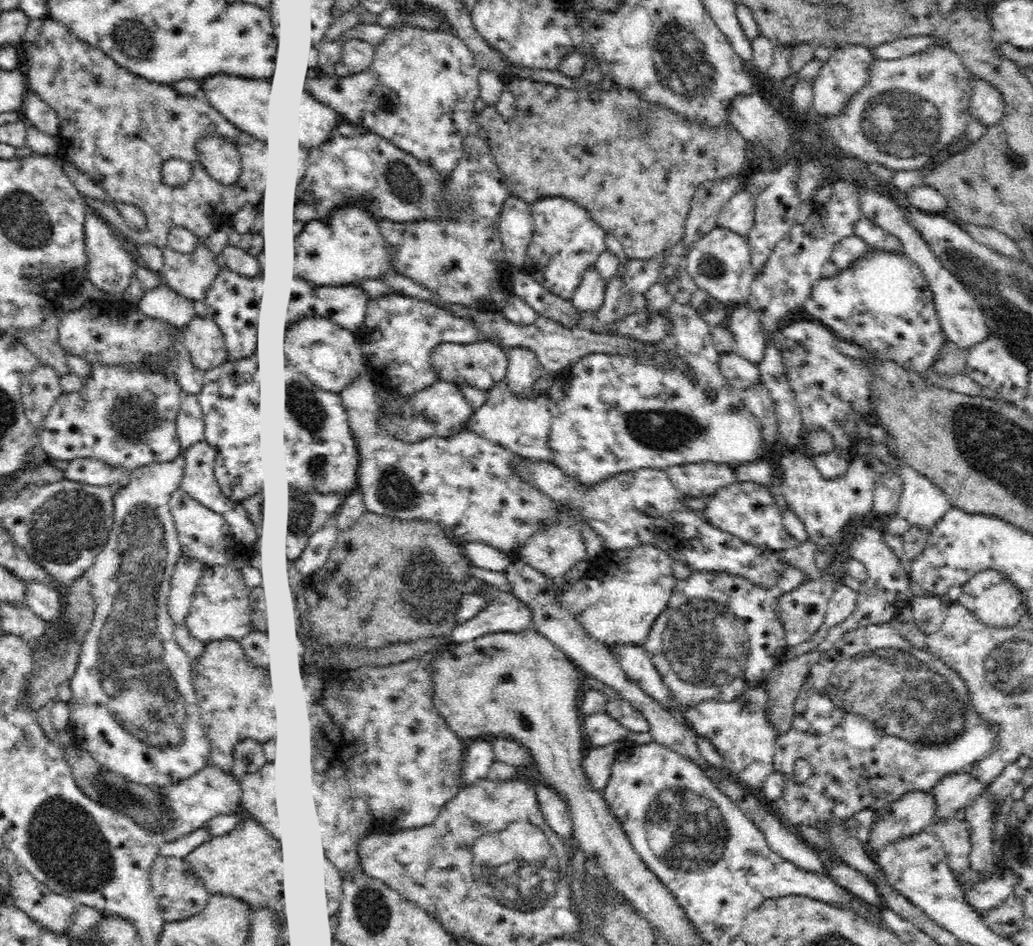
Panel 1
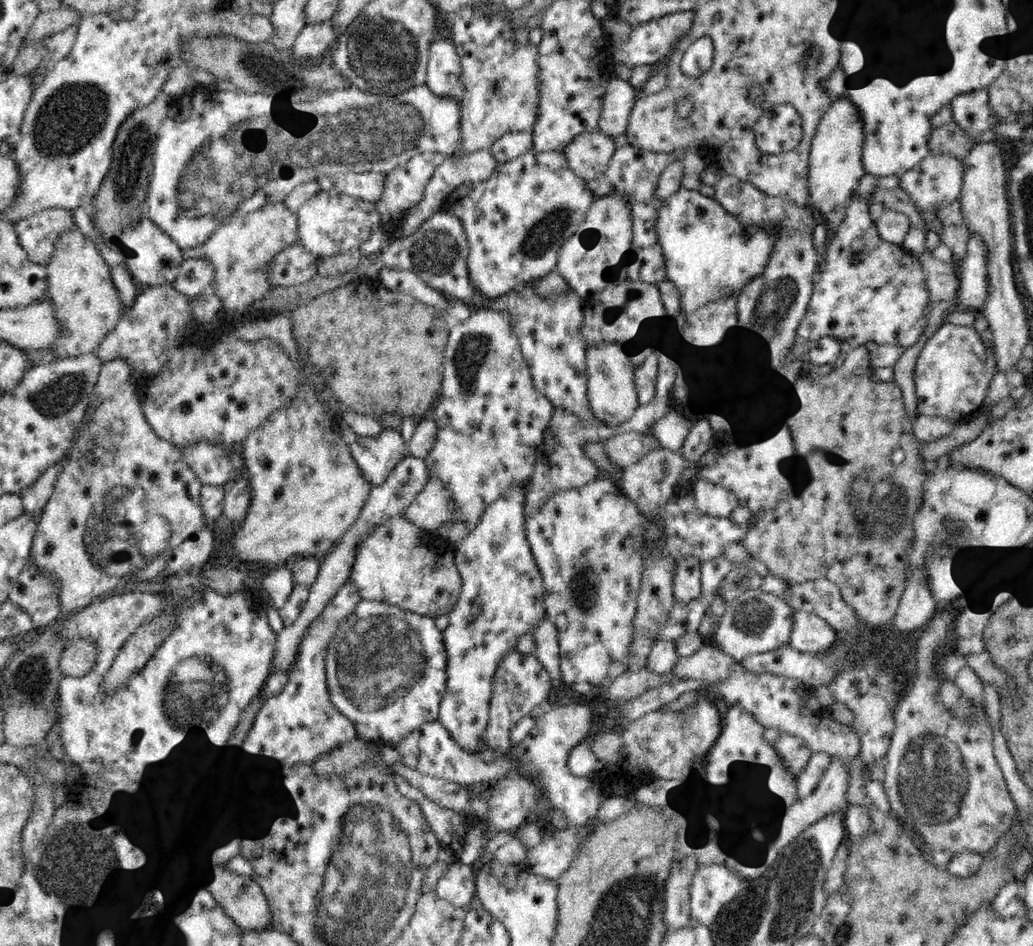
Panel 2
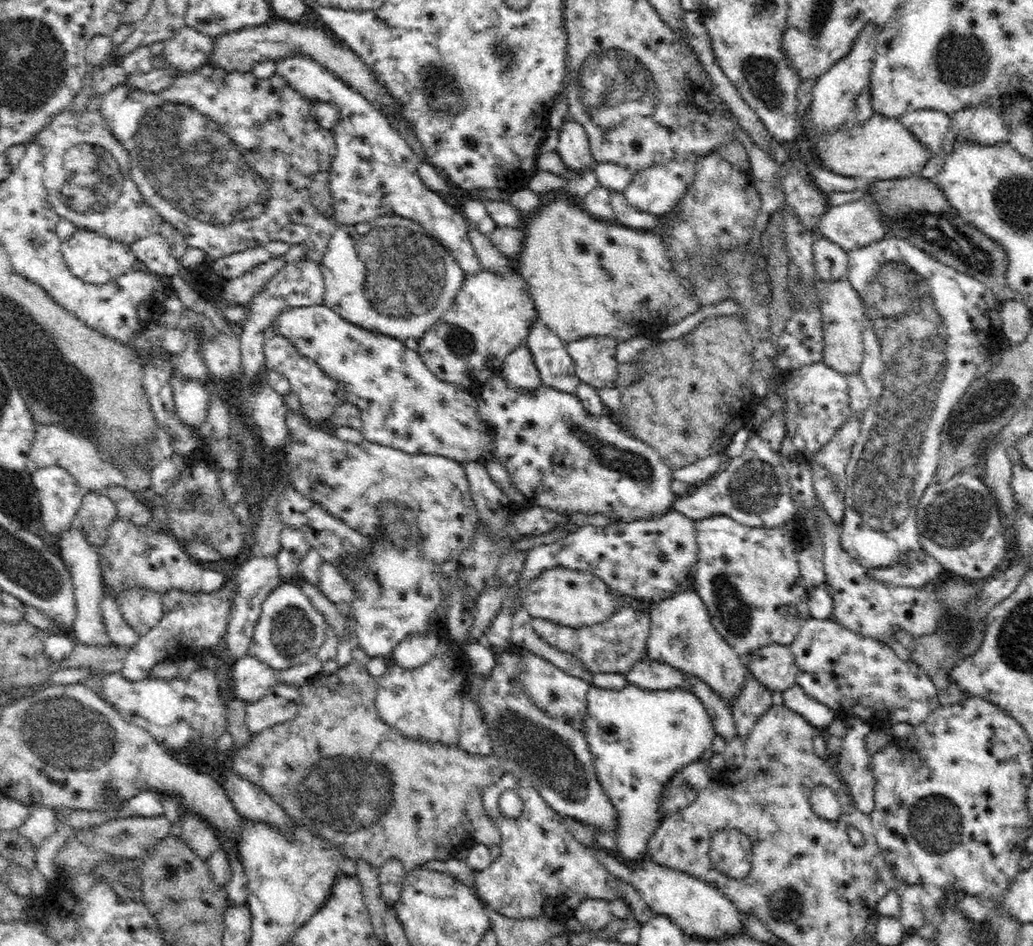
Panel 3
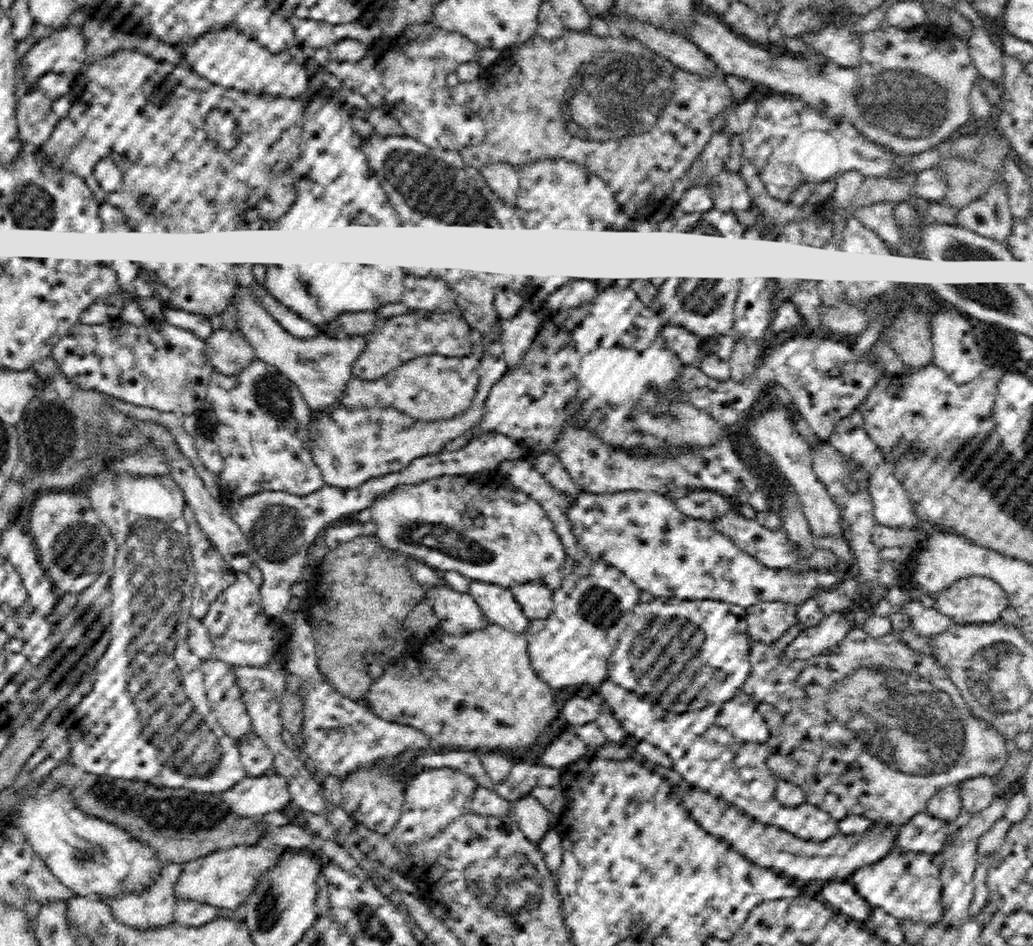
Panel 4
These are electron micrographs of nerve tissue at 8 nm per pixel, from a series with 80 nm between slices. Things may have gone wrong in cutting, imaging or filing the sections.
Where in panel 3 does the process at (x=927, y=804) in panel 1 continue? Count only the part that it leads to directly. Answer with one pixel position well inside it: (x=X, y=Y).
(x=237, y=50)

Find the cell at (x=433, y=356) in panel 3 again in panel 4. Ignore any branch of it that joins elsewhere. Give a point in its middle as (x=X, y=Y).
(x=574, y=646)

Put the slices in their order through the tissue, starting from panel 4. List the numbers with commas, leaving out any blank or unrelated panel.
4, 3, 2, 1

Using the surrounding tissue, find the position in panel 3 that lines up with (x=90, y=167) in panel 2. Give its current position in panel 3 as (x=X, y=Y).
(x=966, y=202)

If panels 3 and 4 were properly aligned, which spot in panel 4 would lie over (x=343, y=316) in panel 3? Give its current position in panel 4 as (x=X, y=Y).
(x=720, y=603)

